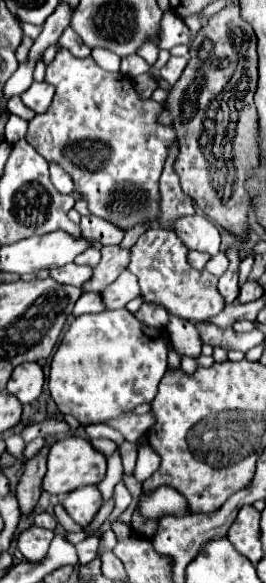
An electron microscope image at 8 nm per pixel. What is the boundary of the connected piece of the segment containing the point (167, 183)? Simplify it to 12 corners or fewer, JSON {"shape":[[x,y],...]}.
{"shape":[[174,143],[160,177],[164,225],[194,213],[194,201],[180,189],[172,169]]}

